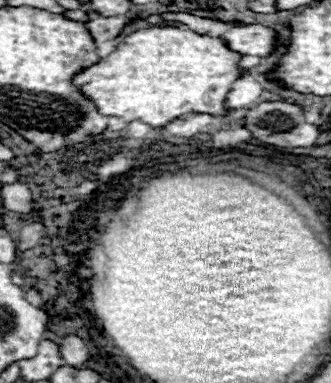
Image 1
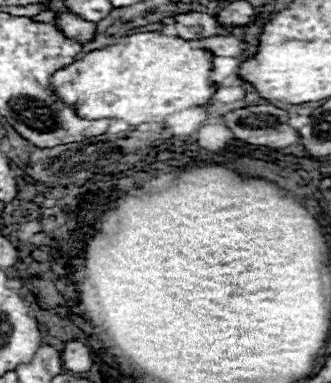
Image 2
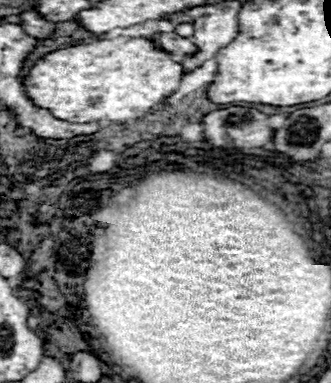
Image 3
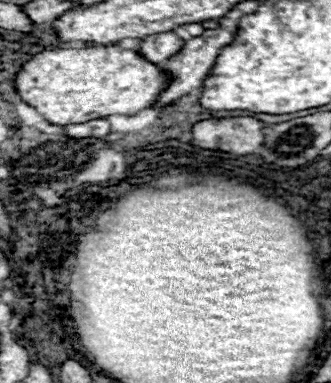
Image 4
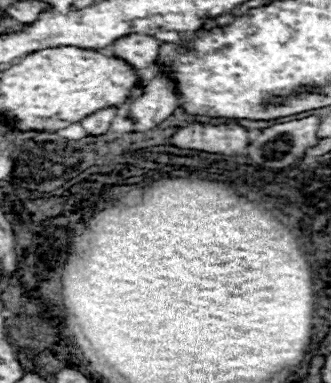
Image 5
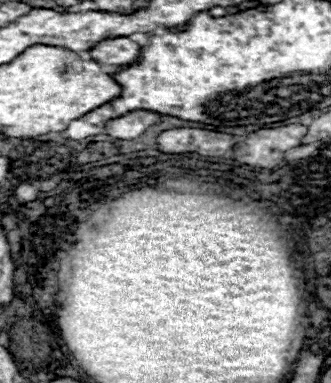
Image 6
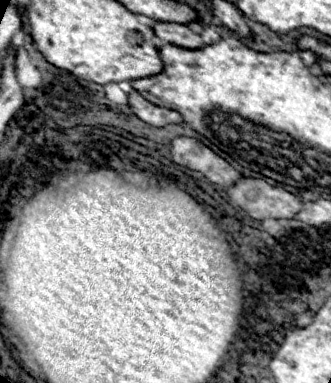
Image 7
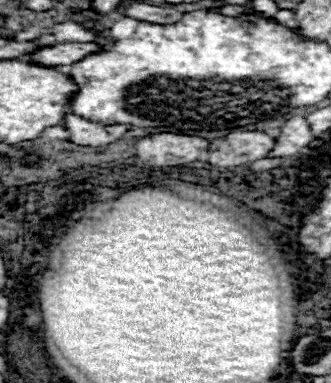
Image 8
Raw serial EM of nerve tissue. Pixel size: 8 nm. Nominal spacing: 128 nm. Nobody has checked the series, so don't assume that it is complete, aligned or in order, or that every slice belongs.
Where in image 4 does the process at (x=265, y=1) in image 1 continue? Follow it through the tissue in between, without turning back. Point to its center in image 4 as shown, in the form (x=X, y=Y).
(x=198, y=56)

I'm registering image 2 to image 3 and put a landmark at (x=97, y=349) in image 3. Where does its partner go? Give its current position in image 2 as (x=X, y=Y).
(x=89, y=347)

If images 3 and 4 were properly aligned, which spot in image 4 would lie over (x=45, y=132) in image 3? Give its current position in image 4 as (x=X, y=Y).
(x=53, y=134)

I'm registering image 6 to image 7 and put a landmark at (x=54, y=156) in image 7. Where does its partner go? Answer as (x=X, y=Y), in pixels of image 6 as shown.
(x=52, y=218)

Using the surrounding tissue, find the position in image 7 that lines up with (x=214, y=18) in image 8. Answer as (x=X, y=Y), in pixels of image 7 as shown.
(x=296, y=67)

